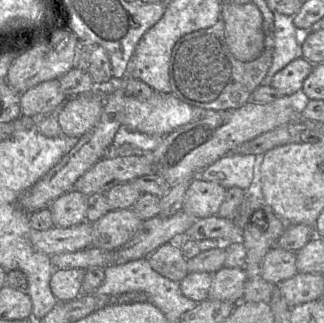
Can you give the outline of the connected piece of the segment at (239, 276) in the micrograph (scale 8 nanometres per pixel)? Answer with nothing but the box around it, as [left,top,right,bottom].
[208,267,246,304]

